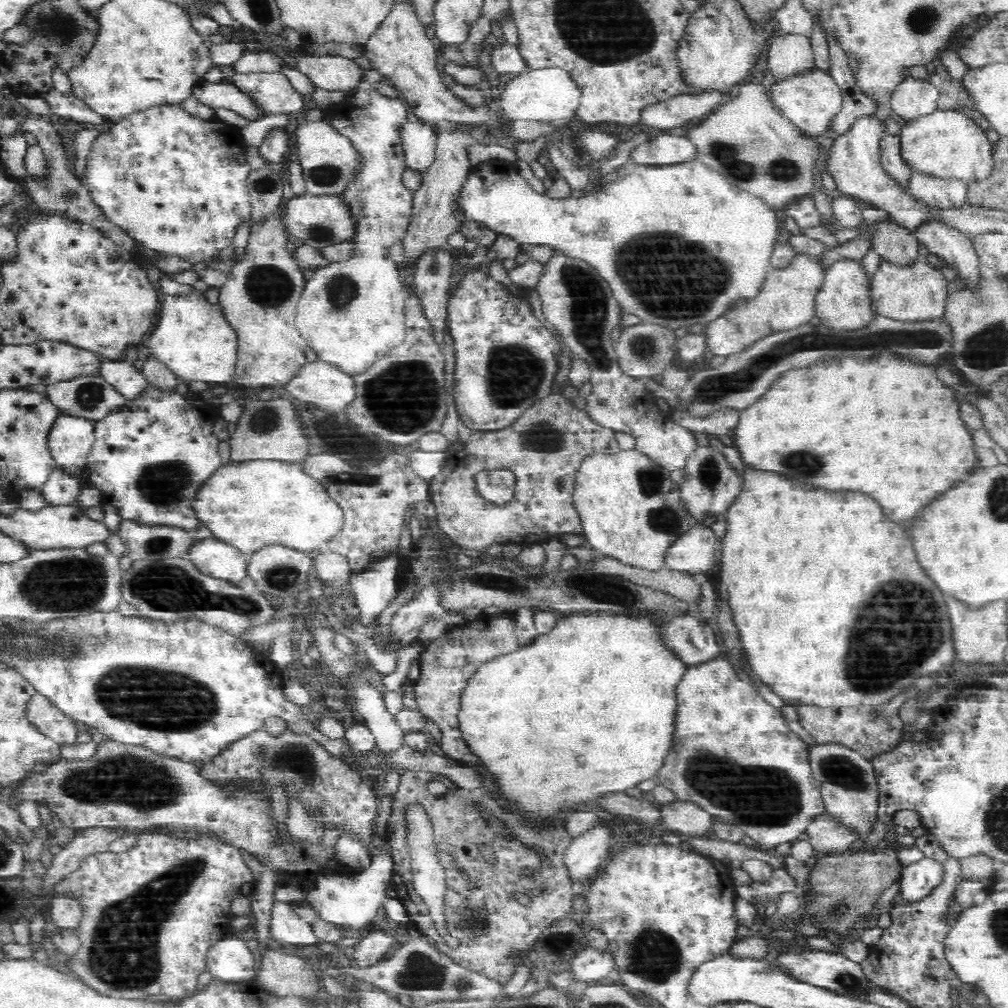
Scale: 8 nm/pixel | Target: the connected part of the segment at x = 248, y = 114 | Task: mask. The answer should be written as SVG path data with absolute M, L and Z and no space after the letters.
M222 80L218 83L203 82L193 90L193 95L212 109L223 108L242 116L249 123L256 122L266 116L272 116L264 111L249 92L238 88L234 83Z

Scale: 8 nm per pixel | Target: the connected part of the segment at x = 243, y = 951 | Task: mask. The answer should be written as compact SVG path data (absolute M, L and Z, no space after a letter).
M231 930L208 951L206 970L216 981L250 983L256 976L257 964L257 953L252 953L240 935Z

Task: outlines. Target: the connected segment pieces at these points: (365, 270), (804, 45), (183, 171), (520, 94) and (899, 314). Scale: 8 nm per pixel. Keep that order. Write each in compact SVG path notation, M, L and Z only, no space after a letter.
M375 70L367 71L360 87L345 96L344 106L350 108L350 114L338 114L338 120L330 120L338 132L342 132L355 144L363 156L364 166L359 175L350 183L342 196L348 201L352 214L359 220L356 236L352 239L357 244L356 252L350 260L330 263L314 271L312 278L305 282L301 300L297 305L295 328L308 344L319 361L347 373L352 378L367 372L372 364L386 356L393 346L403 344L407 338L406 301L410 288L400 283L400 274L396 263L386 259L385 248L390 244L402 243L408 220L412 214L412 193L404 189L401 178L406 168L404 153L398 143L396 130L406 123L407 113L400 99L388 99L374 95L370 86L384 76Z
M798 35L772 37L767 64L778 81L810 70L815 66L811 40Z
M182 102L156 105L148 108L148 110L126 115L115 121L114 125L108 128L108 132L104 131L94 138L86 159L83 183L88 187L89 193L96 204L100 205L106 218L122 228L130 238L142 243L150 250L181 256L191 263L210 260L210 258L217 256L220 250L224 250L228 246L234 246L233 238L238 227L252 223L252 203L249 199L248 186L246 186L246 180L251 171L250 165L246 162L245 150L247 145L241 136L240 128L232 127L230 136L226 136L221 132L223 127L225 127L225 124L222 124L215 116L212 116L209 120L192 116L190 112L186 112L182 108Z
M559 68L527 69L495 91L494 107L508 121L561 122L577 113L580 91L570 75Z
M882 257L871 278L874 311L876 315L903 321L944 317L948 308L949 282L927 259L914 258L910 264L898 264Z

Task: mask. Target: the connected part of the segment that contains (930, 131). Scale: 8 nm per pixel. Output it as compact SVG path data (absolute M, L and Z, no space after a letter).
M938 108L930 115L907 121L901 130L901 143L903 157L911 164L915 172L942 177L953 176L970 183L986 178L995 167L993 146L986 137L986 131L963 111Z

